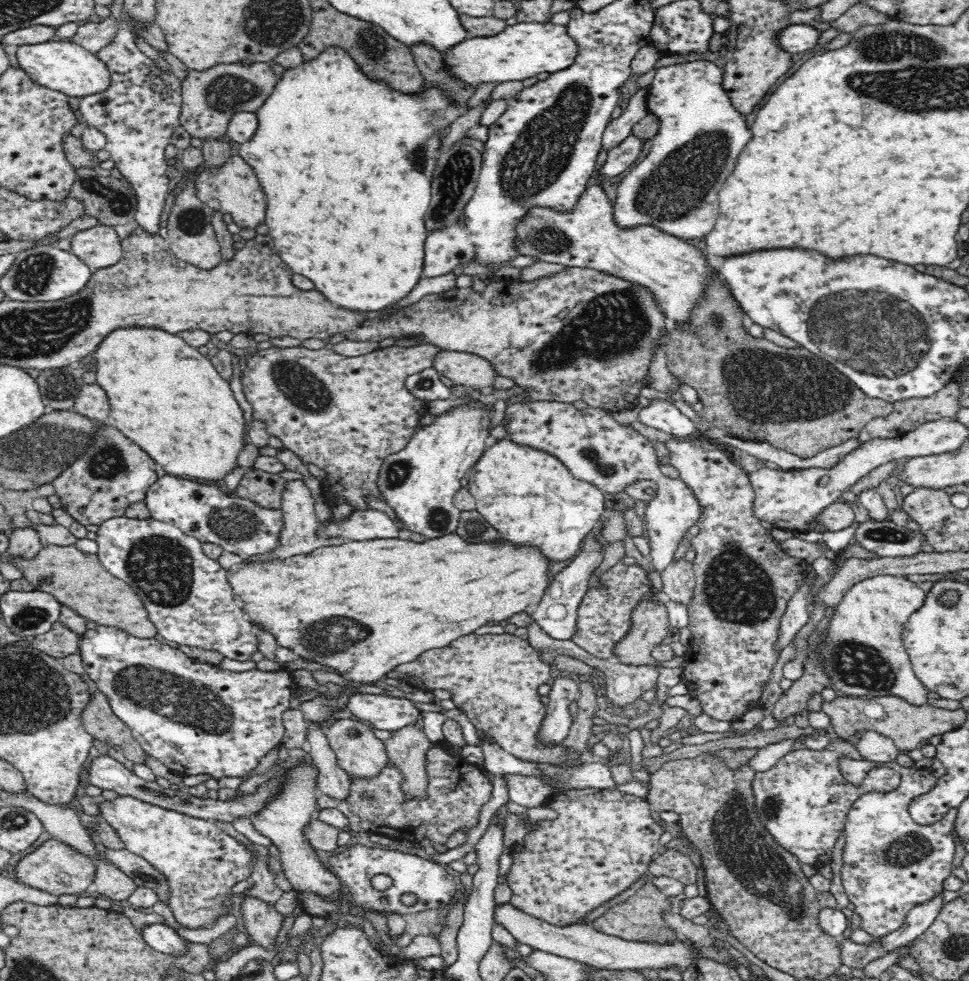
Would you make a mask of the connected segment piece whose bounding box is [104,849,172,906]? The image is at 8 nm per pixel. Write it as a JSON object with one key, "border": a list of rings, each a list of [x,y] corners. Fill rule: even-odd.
{"border":[[[107,849],[104,857],[110,859],[112,864],[134,879],[138,886],[152,889],[160,902],[168,906],[168,900],[172,896],[172,887],[168,883],[168,877],[144,860],[144,857],[130,852],[128,849]]]}

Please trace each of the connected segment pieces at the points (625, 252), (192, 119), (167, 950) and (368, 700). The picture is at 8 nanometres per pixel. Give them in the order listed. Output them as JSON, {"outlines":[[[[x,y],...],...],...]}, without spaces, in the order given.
{"outlines":[[[[598,182],[594,184],[588,184],[587,188],[584,189],[578,197],[578,202],[572,205],[570,210],[557,210],[556,208],[545,208],[544,205],[532,205],[532,208],[528,208],[526,216],[522,216],[518,222],[516,222],[516,228],[514,228],[514,249],[518,255],[524,255],[526,258],[531,258],[532,261],[546,262],[552,264],[559,264],[563,267],[578,267],[578,268],[592,268],[598,272],[604,272],[605,274],[610,274],[611,276],[618,276],[622,280],[628,280],[629,282],[634,282],[638,285],[644,285],[648,287],[650,291],[654,292],[654,297],[658,299],[662,311],[666,313],[666,318],[668,318],[670,324],[674,322],[682,323],[687,319],[692,306],[699,299],[702,294],[705,284],[708,282],[708,260],[706,255],[702,253],[702,250],[696,248],[695,243],[683,241],[664,230],[660,230],[652,224],[638,224],[638,226],[632,226],[632,228],[621,228],[620,224],[616,223],[614,219],[614,205],[610,197],[610,191],[605,188],[605,183]]],[[[265,62],[220,63],[206,70],[188,70],[181,81],[182,112],[178,123],[191,138],[199,138],[203,142],[222,140],[228,119],[237,112],[252,113],[259,109],[272,92],[276,79],[276,74]]],[[[165,923],[146,926],[141,930],[141,935],[156,952],[176,956],[176,959],[188,952],[188,941]]],[[[352,694],[346,709],[353,715],[353,719],[372,729],[390,732],[415,724],[419,717],[419,711],[412,701],[381,694]]]]}

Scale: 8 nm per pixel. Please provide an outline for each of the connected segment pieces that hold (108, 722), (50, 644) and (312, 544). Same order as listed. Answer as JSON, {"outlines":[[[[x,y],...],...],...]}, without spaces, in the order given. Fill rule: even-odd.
{"outlines":[[[[99,691],[92,692],[90,702],[82,713],[82,725],[93,738],[118,748],[134,764],[144,764],[144,750],[134,741],[128,726],[112,713],[108,698]]],[[[58,620],[52,623],[48,632],[35,637],[32,645],[48,656],[64,659],[69,654],[79,652],[79,636],[78,633]]],[[[302,480],[287,482],[282,492],[281,504],[282,526],[279,530],[279,539],[276,546],[268,552],[255,554],[244,559],[245,562],[272,562],[272,560],[286,560],[292,556],[304,556],[318,548],[328,546],[331,540],[318,535],[318,520],[314,513],[314,499],[308,486]]]]}

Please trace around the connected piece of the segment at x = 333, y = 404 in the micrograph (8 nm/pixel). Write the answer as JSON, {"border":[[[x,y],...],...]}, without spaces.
{"border":[[[432,345],[382,346],[374,352],[346,358],[329,346],[321,350],[307,350],[302,346],[272,347],[249,357],[243,369],[243,392],[252,403],[255,420],[266,423],[268,434],[280,438],[283,446],[294,451],[302,462],[323,470],[327,476],[321,481],[321,486],[338,486],[338,490],[326,490],[326,500],[330,504],[344,500],[353,511],[362,512],[373,509],[368,503],[370,498],[385,502],[377,484],[383,460],[407,445],[419,426],[421,416],[427,414],[428,403],[412,396],[403,385],[403,380],[430,367],[433,356],[440,351],[442,349]]]}

